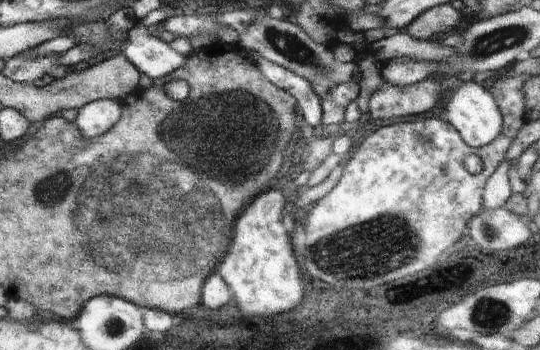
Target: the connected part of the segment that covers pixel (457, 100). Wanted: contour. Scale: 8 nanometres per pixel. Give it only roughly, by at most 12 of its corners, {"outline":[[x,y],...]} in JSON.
{"outline":[[475,82],[447,93],[444,119],[472,148],[496,140],[500,105]]}

